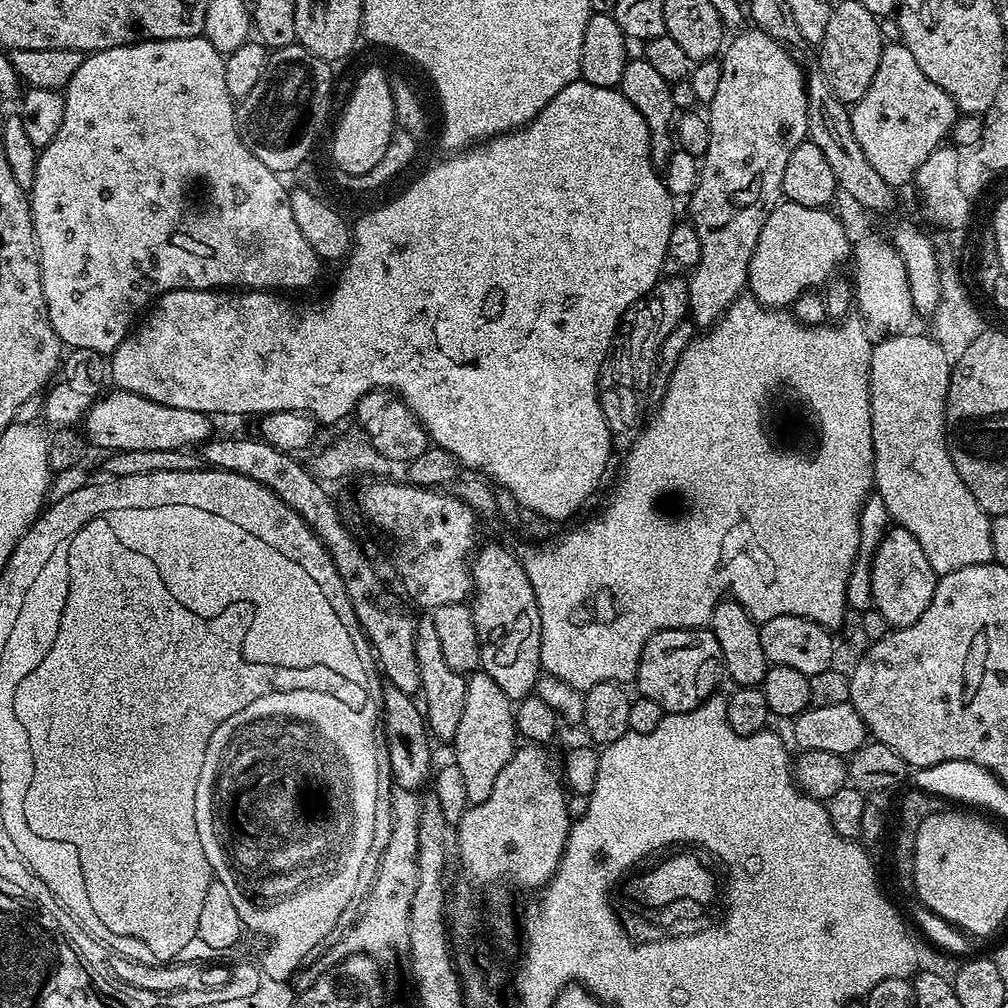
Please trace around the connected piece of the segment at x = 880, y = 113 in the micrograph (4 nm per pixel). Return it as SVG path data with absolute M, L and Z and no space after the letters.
M903 42L895 43L885 43L870 90L850 108L858 146L879 177L891 186L911 185L919 167L949 139L958 119L952 96L918 70L914 54L906 50Z

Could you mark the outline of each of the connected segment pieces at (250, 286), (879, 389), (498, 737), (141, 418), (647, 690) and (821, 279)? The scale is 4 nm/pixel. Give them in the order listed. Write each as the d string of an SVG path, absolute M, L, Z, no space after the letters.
M203 35L194 38L174 38L173 40L141 40L139 44L127 44L117 48L107 48L101 52L93 52L85 55L84 61L75 71L70 82L63 89L66 110L62 114L62 127L58 134L54 134L54 142L50 142L44 148L39 149L36 158L36 173L34 182L30 189L30 203L32 205L32 225L36 235L36 247L40 250L40 277L42 278L42 294L46 298L46 310L48 311L48 321L58 334L61 345L69 349L85 348L103 354L110 354L123 340L128 337L130 329L137 323L138 317L155 301L166 292L182 290L183 288L207 288L209 290L280 290L285 288L288 292L296 292L299 288L308 288L320 276L322 261L314 254L310 242L302 238L302 230L298 230L298 222L294 222L294 210L290 210L289 189L284 189L284 184L277 173L271 172L262 162L258 160L243 144L236 128L237 105L232 99L230 90L226 90L226 70L224 69L224 56Z
M889 335L872 349L870 394L872 395L872 441L874 442L874 488L885 503L889 517L899 527L910 530L918 538L918 546L926 550L926 562L934 566L937 577L962 570L962 566L991 564L992 520L978 506L974 494L962 482L948 449L948 432L944 419L944 403L952 364L931 335Z
M482 670L471 673L467 681L466 706L462 710L462 719L458 722L454 741L454 762L458 770L462 770L466 782L466 798L469 805L473 805L490 798L490 790L494 790L494 782L497 781L498 774L502 774L502 766L510 762L512 753L518 747L518 733L514 701L502 694L502 686L498 686L498 682L494 682L494 678Z
M105 391L99 398L93 399L84 413L82 432L89 445L97 444L113 453L130 450L180 450L203 445L213 435L207 412L178 410L178 406L159 404L133 392L111 391Z
M707 627L702 628L671 628L670 630L662 630L654 633L646 642L646 646L640 655L640 664L636 668L636 679L634 681L635 687L640 687L638 690L640 696L650 698L654 702L658 702L658 706L664 709L665 713L670 712L689 712L694 710L704 700L708 700L717 691L716 688L720 684L720 679L725 679L726 673L724 671L724 659L722 658L722 646L718 646L718 638L714 638L714 634Z
M781 202L766 218L762 226L762 234L758 234L758 246L754 246L754 254L750 258L750 270L748 271L747 291L759 304L769 310L780 310L785 306L791 306L804 292L810 292L827 285L830 277L837 271L836 264L846 261L850 256L850 240L844 224L828 212L827 207L811 208L791 202Z

